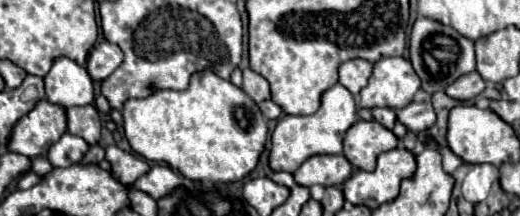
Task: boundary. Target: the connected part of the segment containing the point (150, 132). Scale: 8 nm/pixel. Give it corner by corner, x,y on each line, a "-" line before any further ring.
207,69
195,73
185,91
161,89
145,99
129,99
123,119
135,153
153,163
163,161
191,181
241,181
257,167
267,141
267,121
257,103

